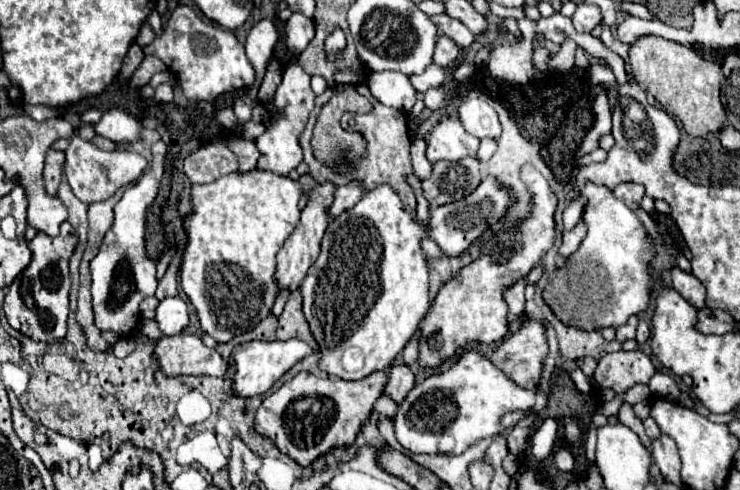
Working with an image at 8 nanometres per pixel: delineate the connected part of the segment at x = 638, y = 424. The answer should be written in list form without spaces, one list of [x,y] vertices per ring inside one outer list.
[[[622,403],[622,407],[620,407],[620,413],[618,413],[618,419],[624,423],[624,425],[628,425],[640,439],[642,439],[642,443],[644,443],[644,447],[652,453],[652,441],[648,439],[648,435],[644,433],[644,427],[642,427],[642,421],[634,415],[634,411],[632,411],[632,407],[628,405],[628,403]]]

